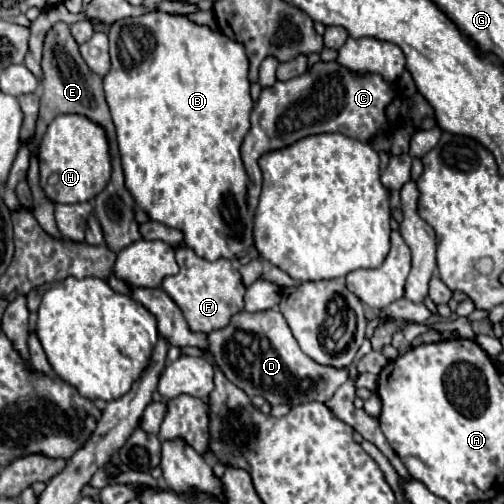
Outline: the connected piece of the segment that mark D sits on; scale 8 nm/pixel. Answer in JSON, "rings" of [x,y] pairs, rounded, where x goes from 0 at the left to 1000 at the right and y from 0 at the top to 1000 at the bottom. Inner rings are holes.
{"rings":[[[552,613],[512,621],[476,617],[456,633],[452,649],[417,657],[413,681],[421,700],[440,704],[440,712],[425,712],[425,720],[437,724],[444,744],[464,764],[472,764],[496,788],[520,784],[540,804],[595,804],[611,796],[647,800],[690,748],[690,732],[643,728],[611,712],[595,696],[571,641]]]}

